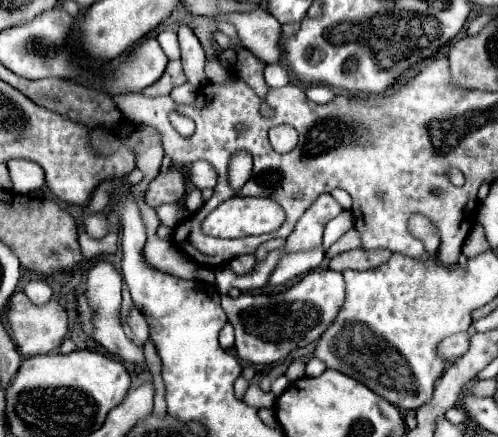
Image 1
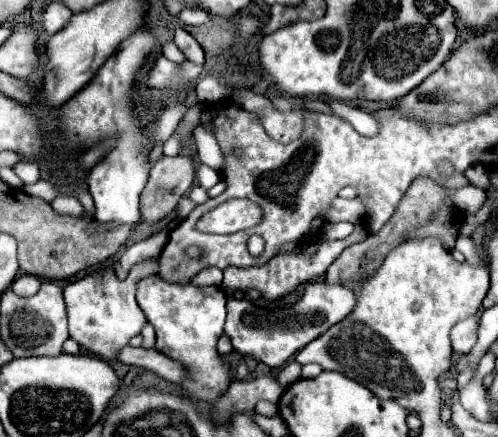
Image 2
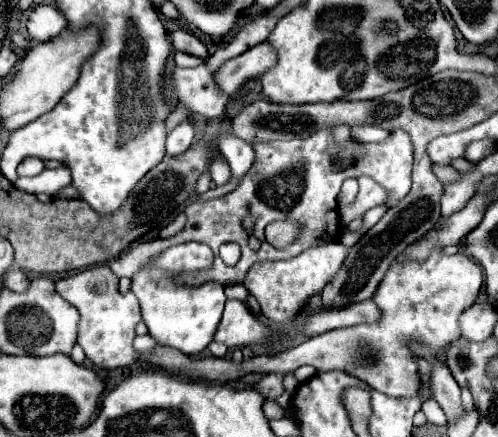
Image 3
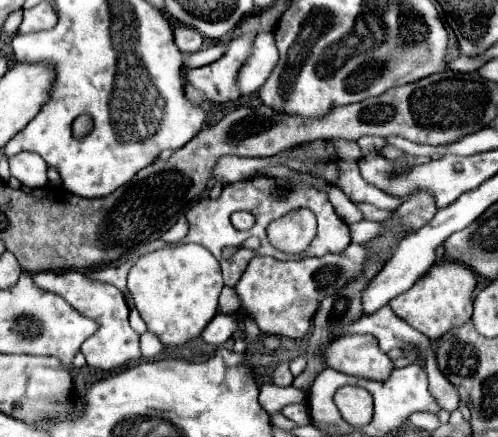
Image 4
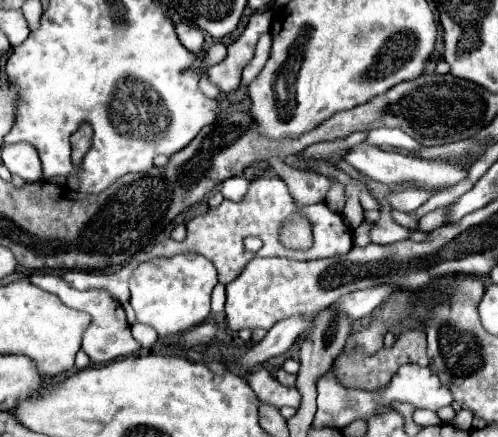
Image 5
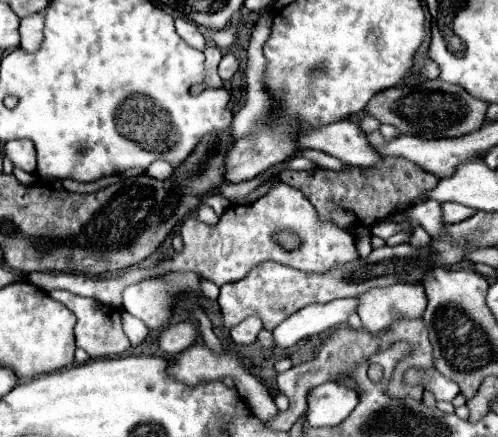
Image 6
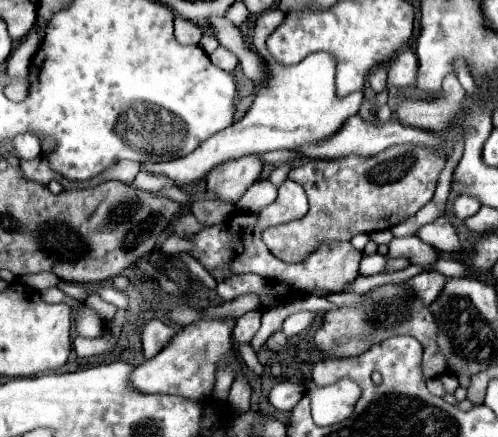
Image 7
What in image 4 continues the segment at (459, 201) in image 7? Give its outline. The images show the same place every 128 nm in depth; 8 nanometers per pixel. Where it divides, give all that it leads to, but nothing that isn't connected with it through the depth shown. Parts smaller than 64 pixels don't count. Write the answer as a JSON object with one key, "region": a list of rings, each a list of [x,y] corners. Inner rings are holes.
{"region":[[[370,220],[354,222],[348,228],[350,228],[350,238],[356,244],[364,244],[364,242],[368,242],[368,240],[372,240],[372,238],[376,238],[376,236],[380,236],[384,232],[380,222],[370,222]]]}

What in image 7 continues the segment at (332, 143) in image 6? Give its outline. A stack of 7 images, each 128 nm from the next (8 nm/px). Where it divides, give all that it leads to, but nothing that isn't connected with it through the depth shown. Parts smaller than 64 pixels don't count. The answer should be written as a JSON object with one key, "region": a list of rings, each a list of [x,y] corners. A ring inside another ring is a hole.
{"region":[[[266,10],[254,26],[252,44],[256,52],[262,56],[268,80],[266,84],[256,92],[256,98],[244,118],[236,120],[226,130],[218,132],[216,136],[208,138],[204,144],[200,144],[192,154],[172,160],[172,162],[160,162],[160,164],[142,164],[144,170],[154,174],[166,174],[172,180],[176,180],[182,186],[188,186],[200,178],[204,178],[216,164],[222,164],[226,160],[234,160],[246,154],[258,154],[258,152],[270,152],[270,150],[296,150],[302,146],[314,146],[318,142],[328,140],[334,136],[344,122],[358,114],[362,104],[362,94],[350,94],[344,100],[336,96],[334,86],[334,74],[336,74],[336,60],[328,52],[316,52],[304,58],[296,66],[282,66],[278,64],[270,52],[266,50],[266,38],[278,28],[284,20],[284,14],[280,10]]]}

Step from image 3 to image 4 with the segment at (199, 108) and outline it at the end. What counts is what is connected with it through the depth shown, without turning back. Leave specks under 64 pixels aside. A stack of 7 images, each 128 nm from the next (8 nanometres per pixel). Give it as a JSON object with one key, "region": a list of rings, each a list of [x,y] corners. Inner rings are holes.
{"region":[[[252,34],[236,38],[228,44],[220,60],[208,66],[202,66],[202,68],[188,68],[186,70],[188,84],[200,90],[204,98],[214,104],[222,104],[222,102],[240,98],[240,92],[236,88],[236,76],[250,54],[252,40],[254,40]]]}

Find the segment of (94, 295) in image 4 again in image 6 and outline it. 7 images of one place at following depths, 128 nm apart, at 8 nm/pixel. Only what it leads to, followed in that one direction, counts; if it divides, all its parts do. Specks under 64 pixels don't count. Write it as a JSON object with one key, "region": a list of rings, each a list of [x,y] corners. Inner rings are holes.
{"region":[[[54,290],[50,296],[54,300],[58,300],[58,302],[62,302],[66,308],[70,308],[76,314],[76,318],[78,318],[78,324],[76,324],[76,344],[82,350],[86,350],[90,354],[90,358],[118,356],[118,354],[124,354],[130,348],[130,340],[126,338],[126,334],[122,330],[122,318],[118,322],[118,308],[104,306],[98,300],[76,296],[76,294],[70,294],[66,290]]]}

